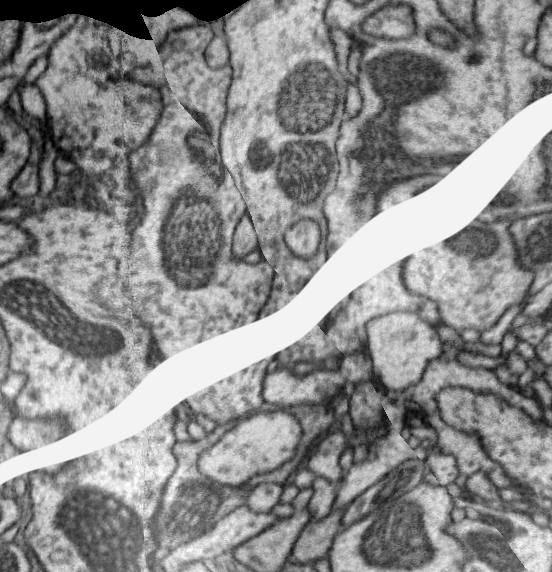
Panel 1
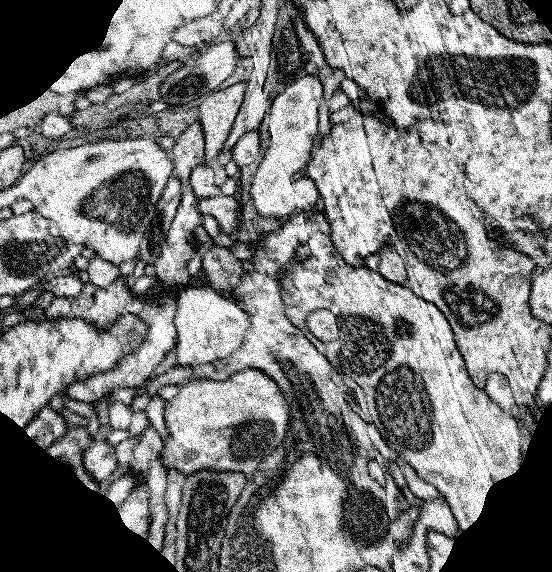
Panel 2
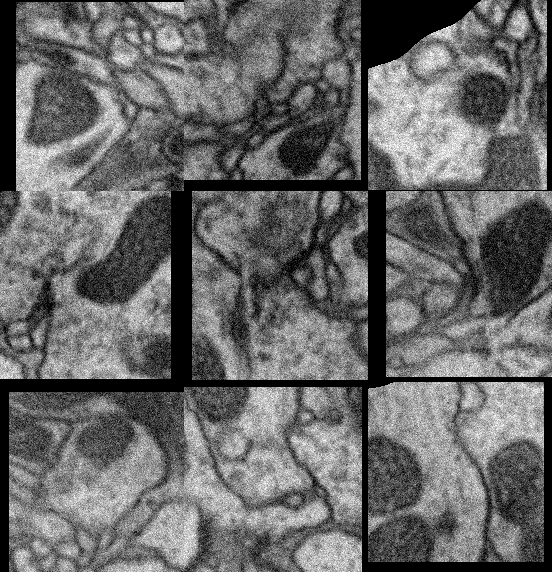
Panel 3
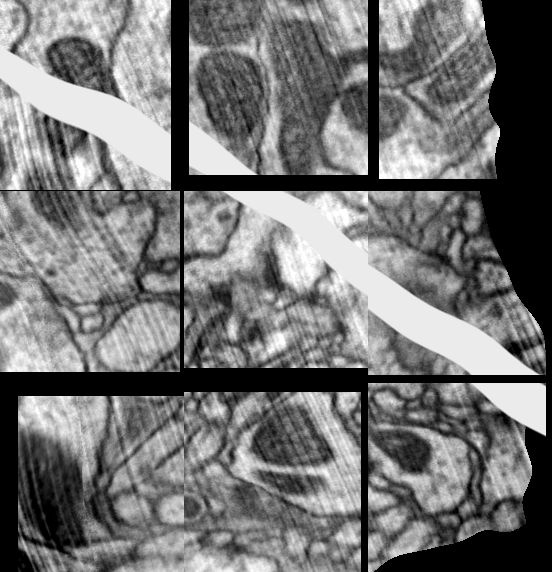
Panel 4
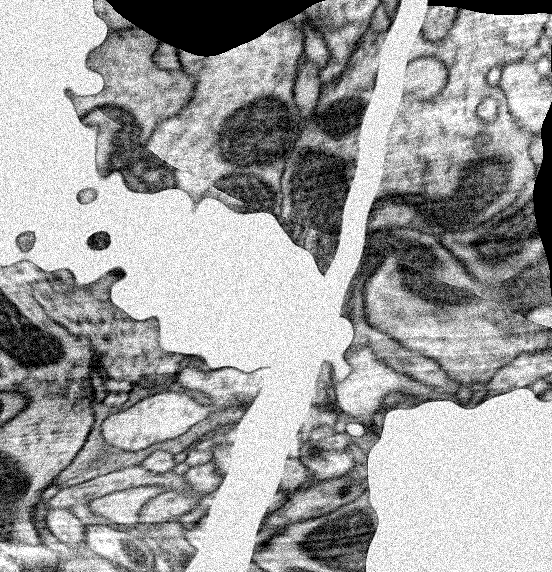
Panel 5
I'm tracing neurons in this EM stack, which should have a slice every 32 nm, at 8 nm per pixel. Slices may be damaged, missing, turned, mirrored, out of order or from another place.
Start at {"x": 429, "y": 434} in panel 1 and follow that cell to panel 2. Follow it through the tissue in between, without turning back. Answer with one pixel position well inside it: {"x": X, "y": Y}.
{"x": 141, "y": 285}

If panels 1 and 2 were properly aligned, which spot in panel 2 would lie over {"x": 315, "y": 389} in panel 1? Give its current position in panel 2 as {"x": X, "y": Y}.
{"x": 278, "y": 248}

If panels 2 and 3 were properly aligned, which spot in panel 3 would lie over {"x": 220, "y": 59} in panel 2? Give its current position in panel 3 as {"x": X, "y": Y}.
{"x": 408, "y": 316}

